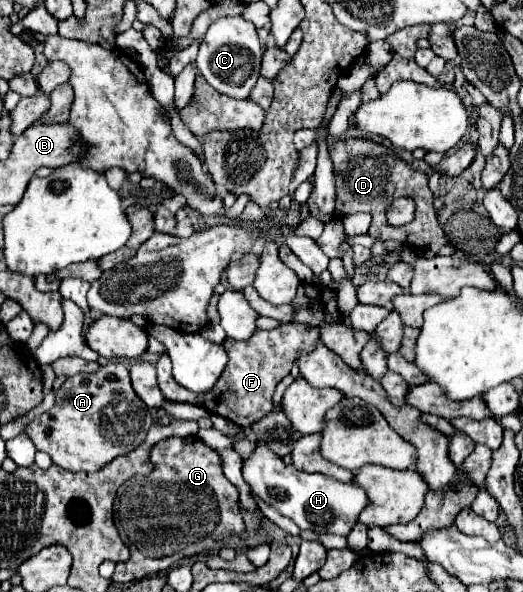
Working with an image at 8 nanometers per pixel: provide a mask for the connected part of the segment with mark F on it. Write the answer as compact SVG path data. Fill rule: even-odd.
M282 323L270 331L256 329L256 333L246 341L224 339L222 345L228 351L228 365L226 365L222 377L218 379L218 383L202 397L194 397L192 393L188 393L184 387L180 387L174 381L170 357L164 353L164 355L160 355L160 359L156 363L158 387L166 401L202 405L210 413L222 415L222 417L234 421L236 425L240 425L242 429L248 429L254 421L258 421L272 409L274 387L278 385L278 381L282 381L290 373L298 351L310 351L312 345L316 345L318 337L320 337L318 327L300 325L300 323Z

